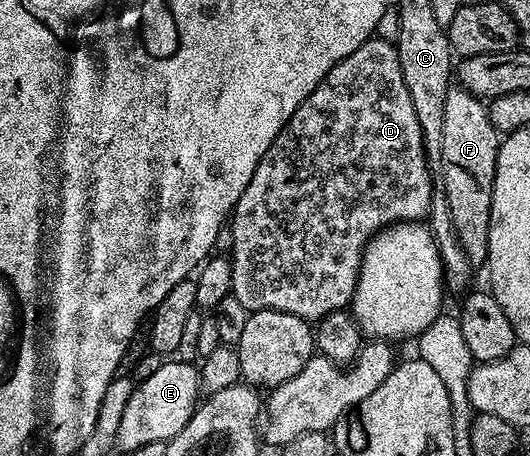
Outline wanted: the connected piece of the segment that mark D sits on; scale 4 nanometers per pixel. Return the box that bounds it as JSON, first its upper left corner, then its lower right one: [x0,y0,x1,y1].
[229,38,433,321]

